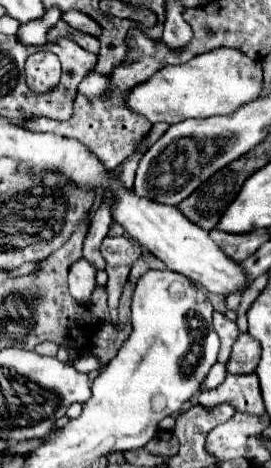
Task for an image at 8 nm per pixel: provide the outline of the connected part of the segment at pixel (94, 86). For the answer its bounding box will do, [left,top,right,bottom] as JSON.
[78,71,110,97]

